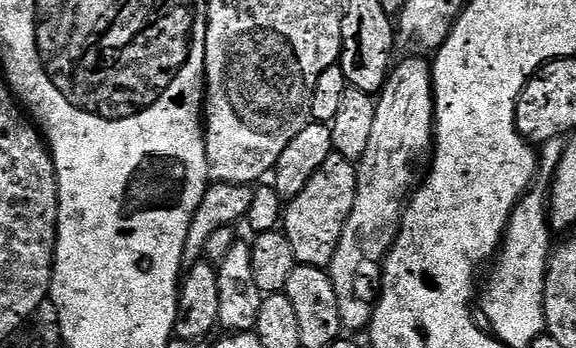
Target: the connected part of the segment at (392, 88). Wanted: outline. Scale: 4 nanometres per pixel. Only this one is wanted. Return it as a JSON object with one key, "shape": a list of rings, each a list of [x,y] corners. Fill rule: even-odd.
{"shape":[[[406,59],[403,63],[395,62],[390,68],[389,75],[386,76],[386,83],[381,91],[376,95],[376,117],[372,117],[372,133],[368,136],[368,149],[364,149],[364,157],[357,160],[356,166],[358,176],[356,177],[356,201],[352,201],[352,213],[348,213],[348,221],[344,225],[344,233],[340,233],[340,241],[336,245],[336,253],[332,257],[328,268],[332,289],[334,290],[334,303],[338,306],[338,322],[342,324],[347,332],[362,331],[365,332],[370,325],[370,318],[374,315],[376,306],[376,288],[380,283],[380,268],[383,266],[387,251],[394,243],[394,236],[398,234],[398,228],[402,221],[402,212],[408,196],[411,194],[410,187],[410,166],[414,163],[414,150],[431,142],[432,128],[434,126],[434,83],[432,80],[432,67],[429,62],[422,59]]]}

